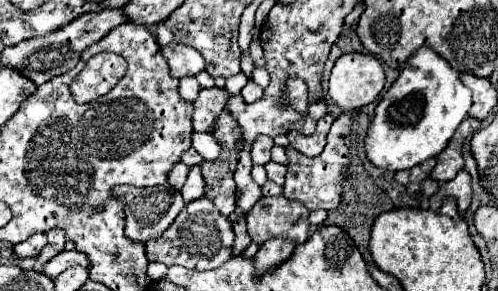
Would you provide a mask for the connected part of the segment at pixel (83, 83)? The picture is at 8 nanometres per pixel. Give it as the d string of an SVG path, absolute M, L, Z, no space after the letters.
M97 54L77 74L71 84L71 94L85 104L107 94L127 72L127 64L117 54Z

